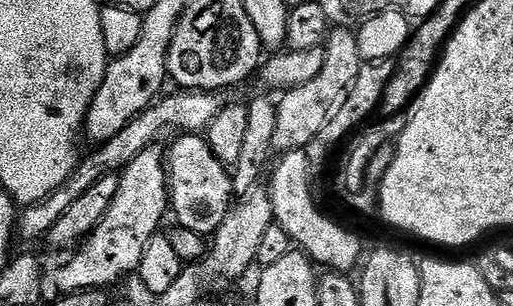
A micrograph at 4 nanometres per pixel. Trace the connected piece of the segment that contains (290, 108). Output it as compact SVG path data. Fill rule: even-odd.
M335 30L328 33L325 43L325 60L321 64L321 72L309 80L309 84L301 84L297 88L286 91L283 99L277 102L277 129L273 132L272 151L286 152L302 150L315 139L317 132L325 128L325 124L337 112L341 112L341 104L349 100L349 92L353 88L353 80L357 80L357 72L363 67L363 57L357 52L356 31Z

